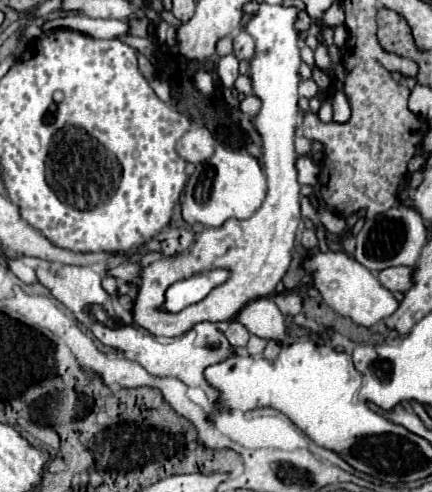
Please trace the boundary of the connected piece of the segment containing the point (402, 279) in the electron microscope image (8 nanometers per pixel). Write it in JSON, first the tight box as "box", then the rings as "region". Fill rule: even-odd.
{"box":[378,267,412,293],"region":[[[388,267],[378,271],[378,281],[392,293],[404,293],[412,285],[412,267]]]}

